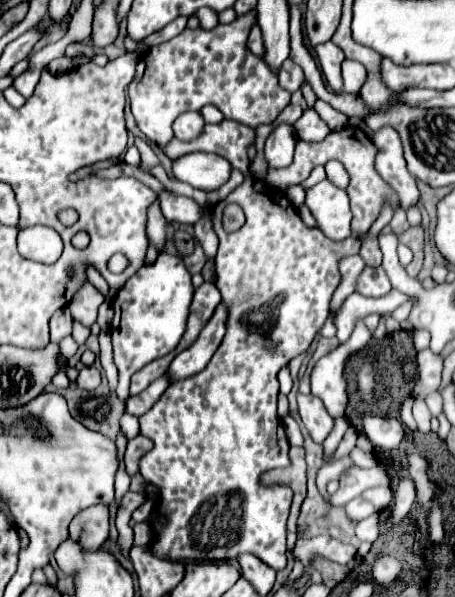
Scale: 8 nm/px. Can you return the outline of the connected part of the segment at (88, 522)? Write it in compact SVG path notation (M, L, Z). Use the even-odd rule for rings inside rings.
M94 505L76 513L70 523L70 539L88 553L98 551L108 539L108 507Z

